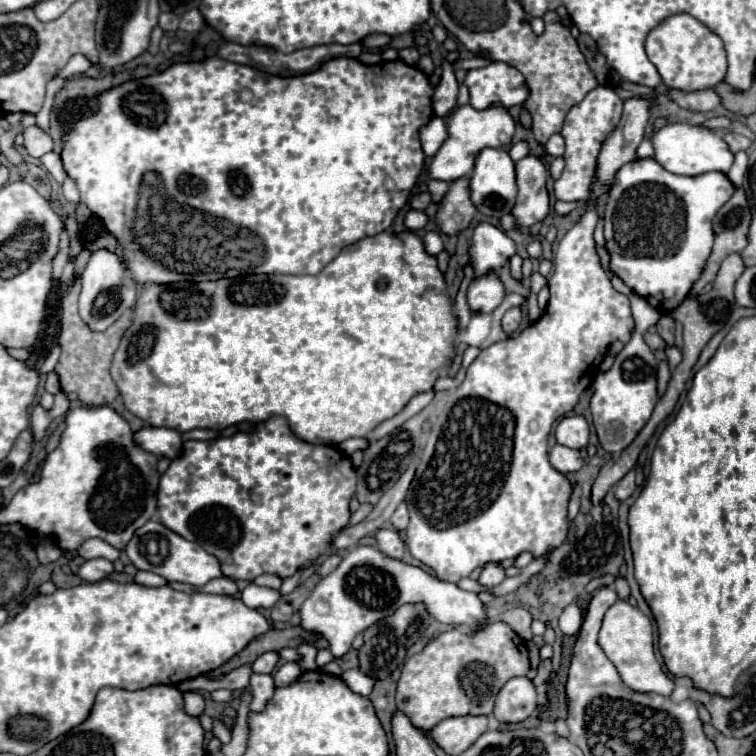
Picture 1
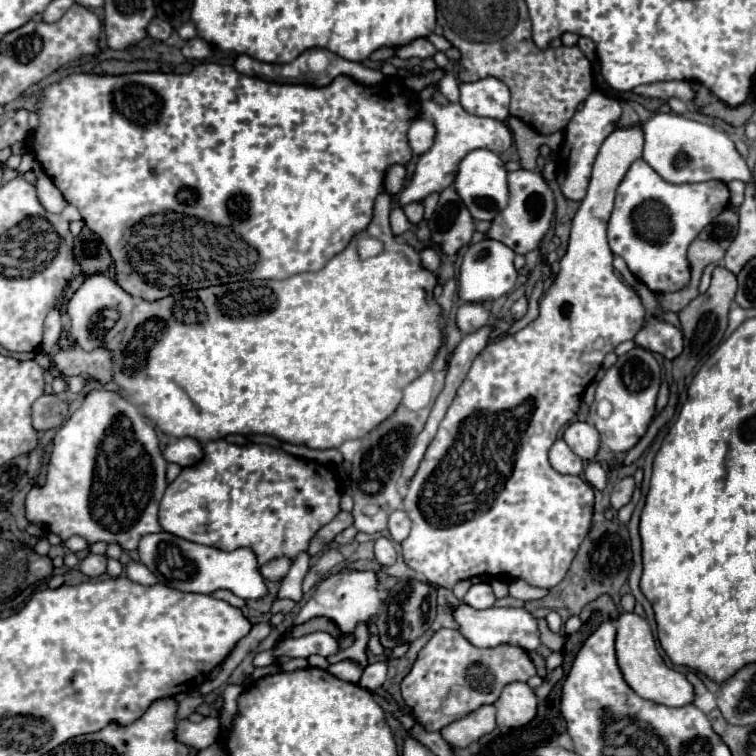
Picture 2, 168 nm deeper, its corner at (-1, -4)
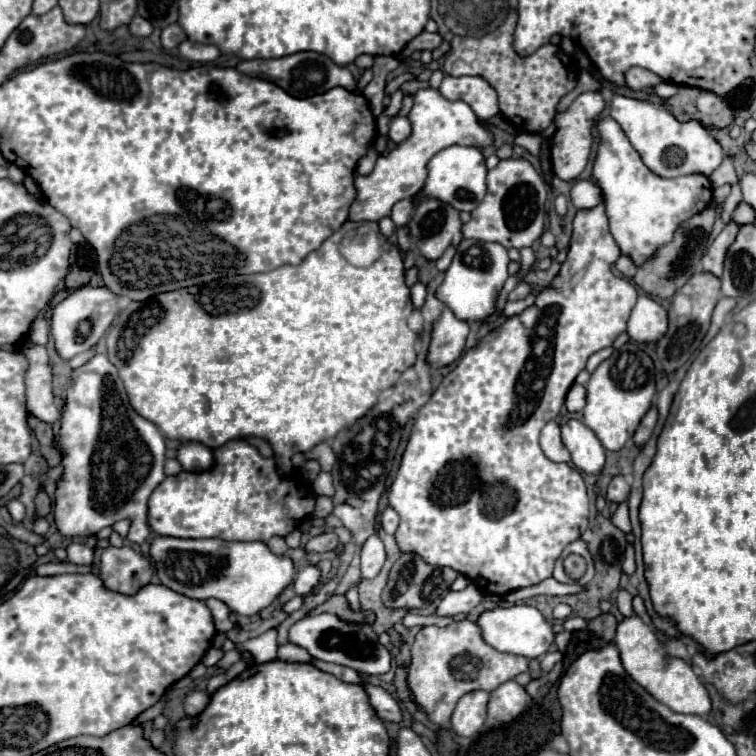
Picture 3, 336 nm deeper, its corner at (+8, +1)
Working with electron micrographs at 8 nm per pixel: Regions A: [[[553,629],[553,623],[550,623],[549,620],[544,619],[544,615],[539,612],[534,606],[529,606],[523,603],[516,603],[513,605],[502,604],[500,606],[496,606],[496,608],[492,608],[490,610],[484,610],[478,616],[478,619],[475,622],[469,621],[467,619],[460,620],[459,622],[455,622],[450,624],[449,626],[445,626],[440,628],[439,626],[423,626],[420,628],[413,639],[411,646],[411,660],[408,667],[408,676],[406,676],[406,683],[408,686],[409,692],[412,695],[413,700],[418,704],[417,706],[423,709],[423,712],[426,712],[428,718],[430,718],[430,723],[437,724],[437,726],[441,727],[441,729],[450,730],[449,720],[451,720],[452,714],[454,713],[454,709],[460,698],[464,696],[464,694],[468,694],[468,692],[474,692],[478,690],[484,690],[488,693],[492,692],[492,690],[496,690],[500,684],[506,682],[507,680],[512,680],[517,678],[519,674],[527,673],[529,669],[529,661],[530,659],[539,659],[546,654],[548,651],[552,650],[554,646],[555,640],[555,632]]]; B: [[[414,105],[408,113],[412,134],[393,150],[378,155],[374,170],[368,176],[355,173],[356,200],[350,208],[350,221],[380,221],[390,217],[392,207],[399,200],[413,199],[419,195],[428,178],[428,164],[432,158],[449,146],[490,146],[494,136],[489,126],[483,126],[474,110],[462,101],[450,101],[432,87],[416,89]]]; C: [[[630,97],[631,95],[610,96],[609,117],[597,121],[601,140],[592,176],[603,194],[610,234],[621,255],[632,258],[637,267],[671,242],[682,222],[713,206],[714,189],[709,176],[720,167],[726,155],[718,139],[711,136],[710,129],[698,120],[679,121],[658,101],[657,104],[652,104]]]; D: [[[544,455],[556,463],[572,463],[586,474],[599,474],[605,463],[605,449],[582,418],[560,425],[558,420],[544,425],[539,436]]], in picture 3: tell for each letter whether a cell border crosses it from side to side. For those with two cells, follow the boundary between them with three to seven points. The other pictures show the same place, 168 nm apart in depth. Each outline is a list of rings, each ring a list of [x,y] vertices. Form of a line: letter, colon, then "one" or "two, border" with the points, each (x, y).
A: two, border (475, 623), (480, 630), (481, 637), (488, 644), (499, 651), (523, 655), (529, 660)
B: one
C: two, border (609, 117), (621, 127), (641, 161), (657, 175), (675, 177), (702, 173), (708, 177)
D: two, border (561, 425), (560, 439), (570, 454), (571, 462)

